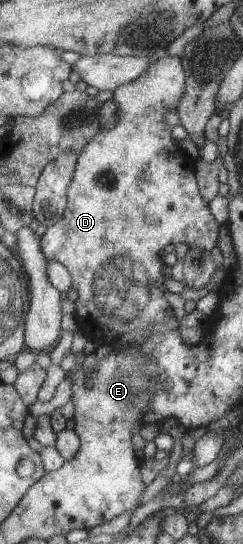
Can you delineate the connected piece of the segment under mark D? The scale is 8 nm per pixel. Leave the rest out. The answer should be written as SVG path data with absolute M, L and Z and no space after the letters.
M165 56L151 61L134 81L116 87L113 98L118 106L117 122L108 130L101 129L99 135L92 139L79 153L74 177L67 191L67 209L63 218L54 226L47 227L42 235L42 250L48 260L60 262L71 275L72 288L79 298L76 300L74 315L84 321L84 275L86 285L92 291L94 271L108 259L126 257L142 265L148 275L152 275L154 287L164 285L164 265L162 249L169 243L184 241L192 248L211 251L219 242L221 225L210 213L204 201L196 177L194 177L194 157L188 157L177 141L170 137L170 126L164 121L168 110L176 109L179 99L183 97L187 85L186 69L178 56Z

